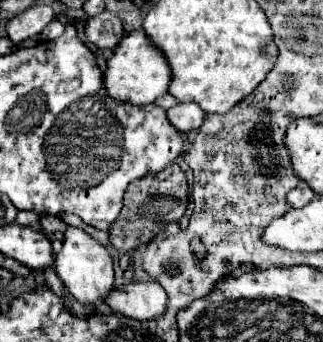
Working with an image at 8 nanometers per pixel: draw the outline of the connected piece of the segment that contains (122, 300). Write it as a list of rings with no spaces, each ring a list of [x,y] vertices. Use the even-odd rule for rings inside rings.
[[[129,282],[115,286],[109,292],[109,298],[105,298],[105,304],[113,312],[145,322],[165,312],[167,294],[157,282]]]

